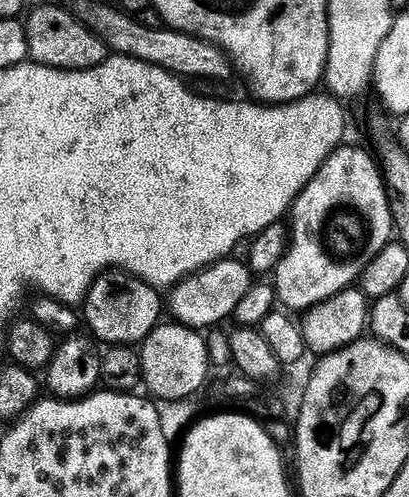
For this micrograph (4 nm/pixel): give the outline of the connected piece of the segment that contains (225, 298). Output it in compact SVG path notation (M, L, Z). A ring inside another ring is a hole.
M236 258L221 259L212 265L205 267L193 274L189 274L183 281L178 282L170 291L171 298L167 300L167 306L171 308L174 318L180 325L189 329L209 328L221 323L225 318L230 319L239 301L247 294L253 285L253 274L244 261L237 261Z

